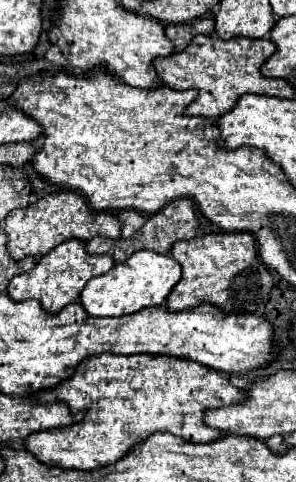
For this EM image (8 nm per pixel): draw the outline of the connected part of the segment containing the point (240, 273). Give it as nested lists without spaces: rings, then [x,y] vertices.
[[[208,233],[202,237],[194,237],[190,241],[178,241],[172,247],[170,253],[180,265],[182,265],[182,279],[176,283],[174,291],[166,299],[166,307],[170,311],[184,311],[188,305],[200,305],[200,303],[212,303],[228,313],[256,313],[262,315],[262,307],[268,303],[270,289],[274,285],[272,275],[264,267],[264,263],[258,259],[256,243],[250,233]]]

